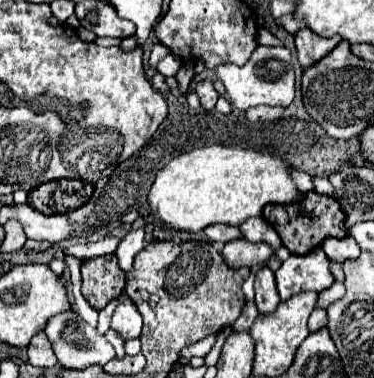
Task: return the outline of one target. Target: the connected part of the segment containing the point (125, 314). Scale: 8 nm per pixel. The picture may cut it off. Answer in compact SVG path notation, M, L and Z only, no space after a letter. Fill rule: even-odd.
M131 300L121 302L111 316L111 330L115 330L123 340L139 338L141 334L141 314L135 310Z

